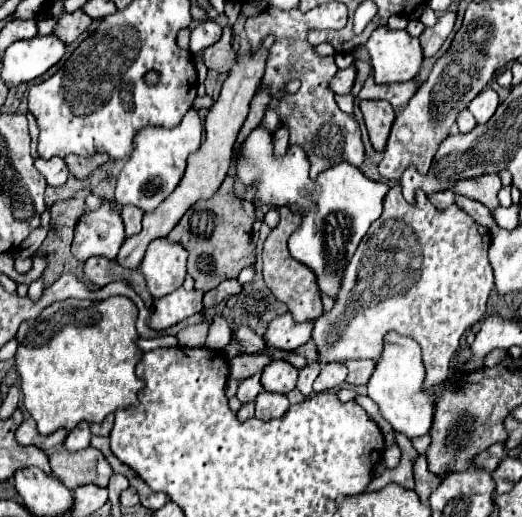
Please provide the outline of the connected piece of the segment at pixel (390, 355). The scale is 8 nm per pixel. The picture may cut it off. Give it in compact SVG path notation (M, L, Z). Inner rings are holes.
M390 331L384 337L382 353L376 359L374 371L368 379L368 397L380 407L380 413L392 425L392 429L404 433L410 439L428 435L434 415L434 399L430 399L428 391L422 391L422 379L424 379L424 367L418 343L410 337L402 337Z

